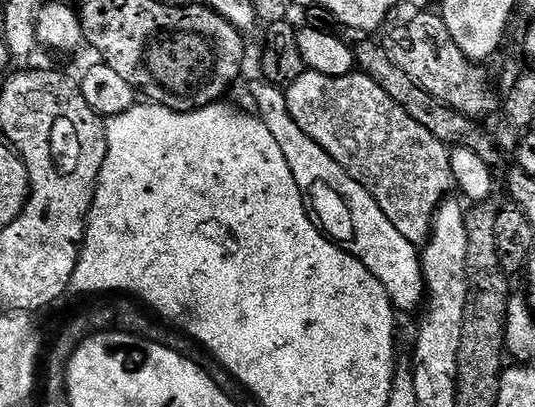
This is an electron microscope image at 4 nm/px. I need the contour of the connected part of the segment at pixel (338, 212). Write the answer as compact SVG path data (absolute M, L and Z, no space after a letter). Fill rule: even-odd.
M264 80L258 82L258 86L253 90L254 108L252 107L252 109L255 111L256 117L260 118L263 124L267 124L267 132L271 132L271 136L275 136L279 148L283 148L283 157L287 159L287 164L291 168L291 176L303 196L305 211L313 219L317 229L322 231L325 237L336 244L340 250L355 256L361 261L363 268L367 268L367 272L371 272L371 276L375 276L375 280L379 280L379 284L383 284L383 288L389 293L389 299L393 301L394 310L404 312L404 310L415 309L417 305L420 307L426 293L425 277L421 271L421 259L418 251L401 233L395 232L395 224L391 224L391 220L387 220L387 216L383 216L383 208L379 208L379 204L375 204L371 192L367 192L367 188L363 188L363 184L356 182L338 162L331 156L327 156L327 152L323 152L323 148L319 148L315 144L315 140L311 140L311 136L307 136L303 132L303 128L299 128L299 124L295 124L287 104L286 91L282 87L273 86Z

